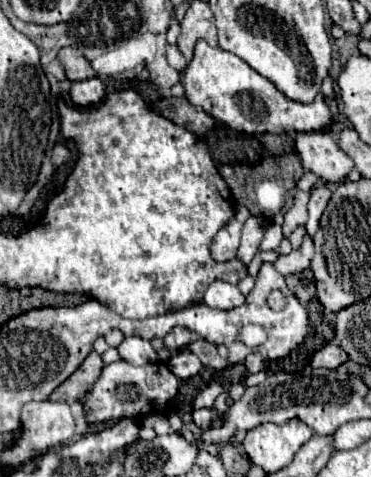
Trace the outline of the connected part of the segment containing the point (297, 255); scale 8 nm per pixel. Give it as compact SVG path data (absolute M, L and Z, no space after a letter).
M306 235L304 237L304 243L294 249L292 253L288 255L278 255L278 259L272 263L274 269L278 269L282 275L290 275L290 273L300 273L304 269L310 267L310 259L314 255L314 245L312 245L312 239Z

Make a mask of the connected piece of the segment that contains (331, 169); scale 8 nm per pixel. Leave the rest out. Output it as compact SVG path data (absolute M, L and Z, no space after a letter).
M298 133L294 145L302 167L316 173L324 181L340 183L354 167L354 161L346 153L342 153L334 137L328 133Z

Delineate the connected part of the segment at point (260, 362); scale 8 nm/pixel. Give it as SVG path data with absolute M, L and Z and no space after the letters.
M250 353L248 357L246 357L246 361L244 361L244 365L246 365L246 369L248 369L248 373L258 373L258 371L262 371L264 369L264 357L260 355L260 353Z

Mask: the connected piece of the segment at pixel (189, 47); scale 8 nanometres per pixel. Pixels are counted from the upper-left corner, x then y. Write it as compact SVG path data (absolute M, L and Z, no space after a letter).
M192 1L182 19L182 33L178 37L178 49L182 51L186 61L190 61L198 39L204 39L208 45L218 45L214 15L206 1Z

